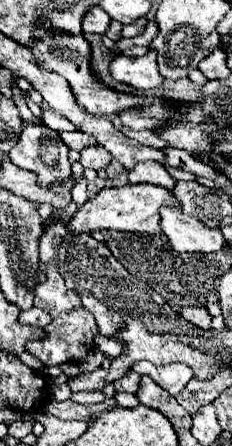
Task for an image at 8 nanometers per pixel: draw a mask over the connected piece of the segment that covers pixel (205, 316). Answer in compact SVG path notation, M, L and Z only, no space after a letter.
M181 307L179 315L183 315L189 323L193 323L201 329L211 329L211 315L203 307Z

